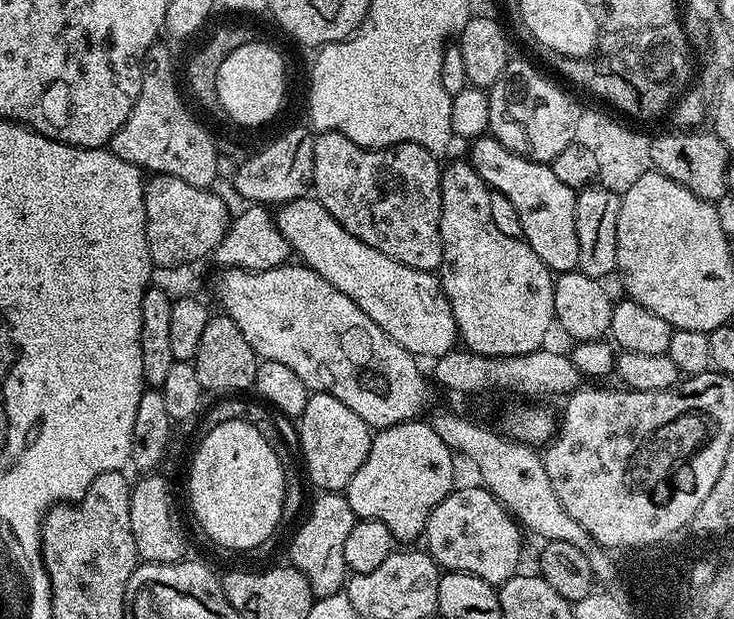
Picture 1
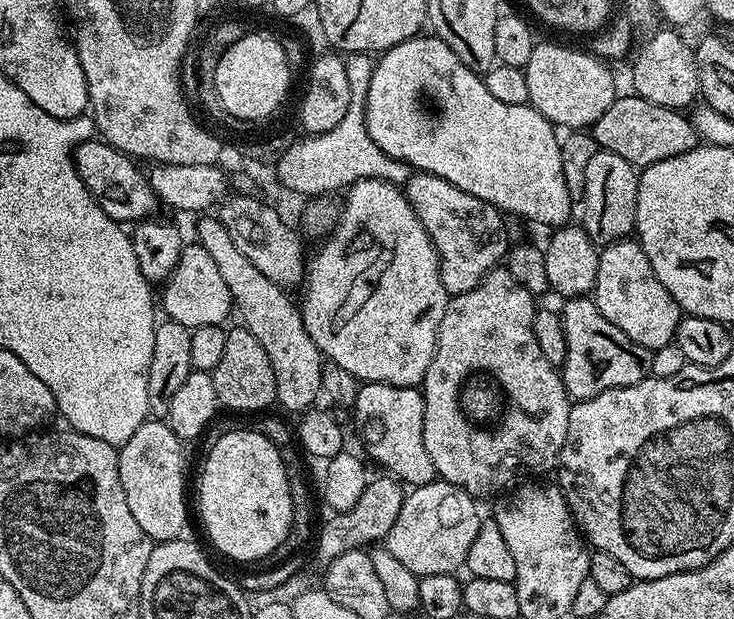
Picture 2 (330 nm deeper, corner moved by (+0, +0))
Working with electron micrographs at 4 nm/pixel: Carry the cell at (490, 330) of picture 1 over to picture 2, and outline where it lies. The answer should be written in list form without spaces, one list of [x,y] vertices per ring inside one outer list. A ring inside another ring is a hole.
[[[497,266],[488,273],[483,282],[474,286],[474,290],[463,292],[449,299],[446,310],[442,314],[442,322],[438,326],[436,353],[422,381],[426,454],[430,454],[430,462],[434,462],[434,470],[439,479],[466,490],[474,498],[492,496],[495,492],[502,491],[503,488],[511,489],[520,480],[518,478],[523,472],[548,472],[551,468],[553,471],[557,467],[560,451],[566,442],[570,401],[568,392],[564,389],[564,377],[558,371],[557,365],[546,362],[542,350],[538,350],[538,338],[534,338],[534,318],[537,307],[537,297],[533,296],[530,290],[526,290],[526,286],[514,282],[514,274],[510,274],[507,267]]]

